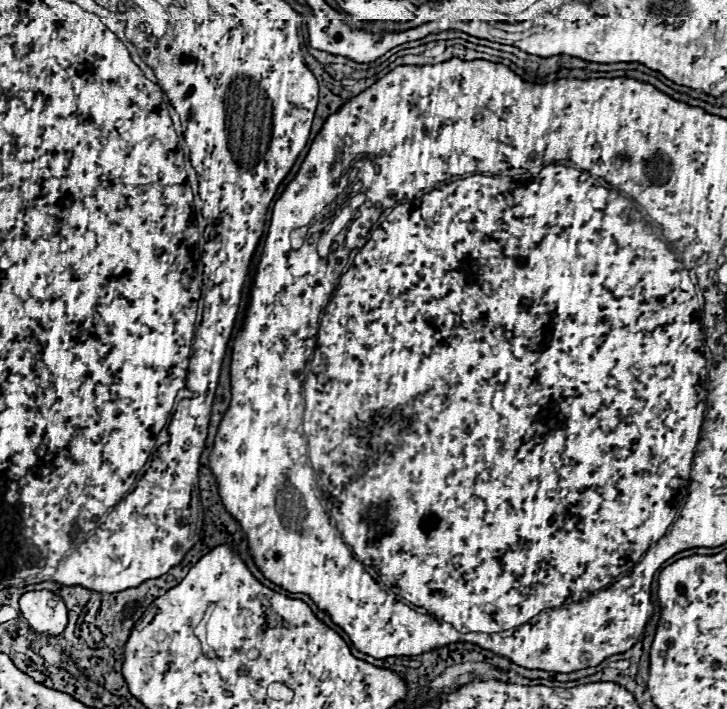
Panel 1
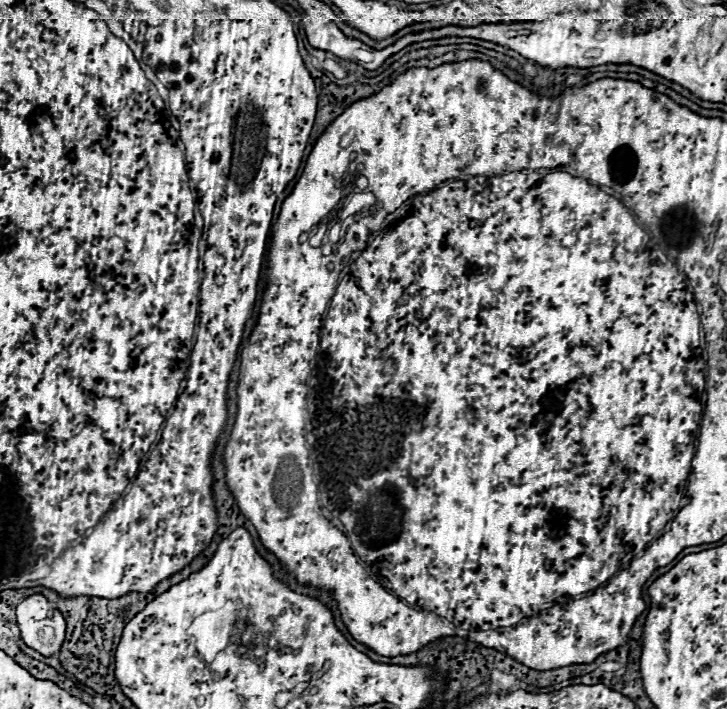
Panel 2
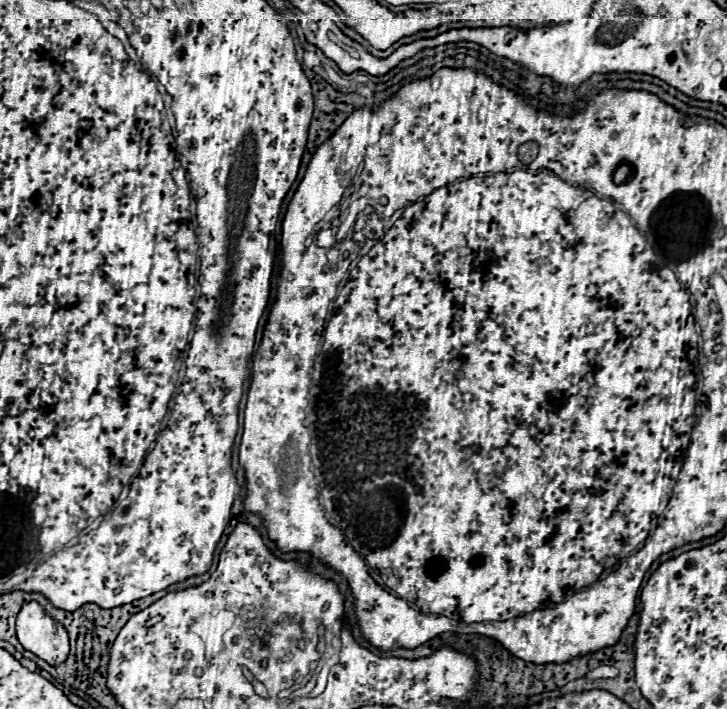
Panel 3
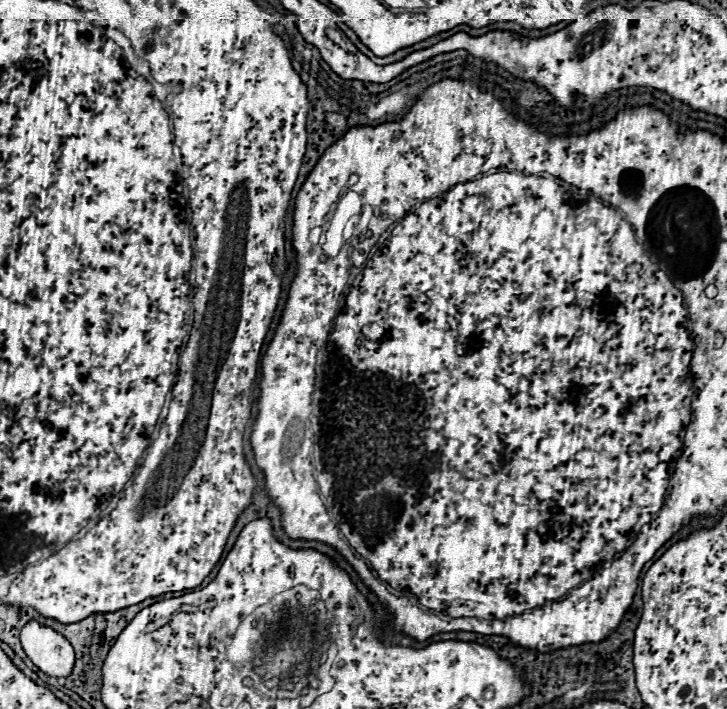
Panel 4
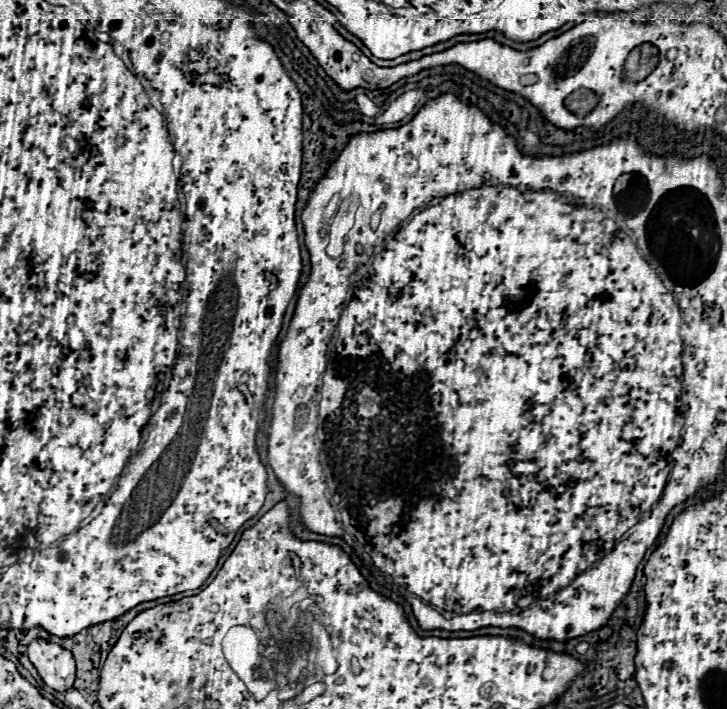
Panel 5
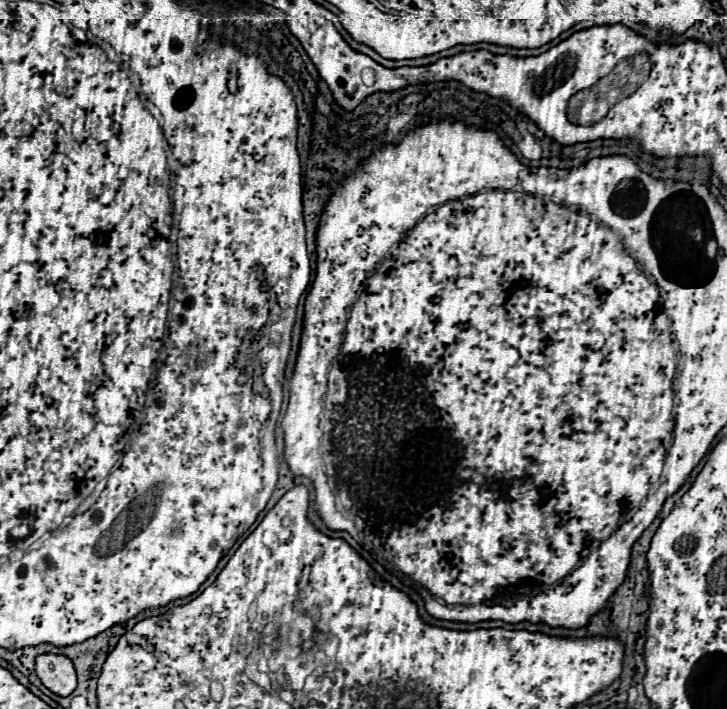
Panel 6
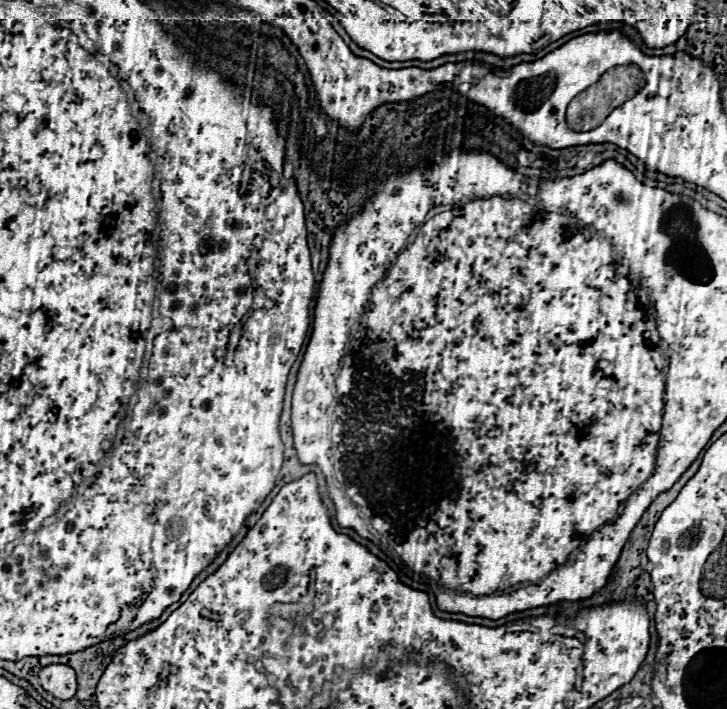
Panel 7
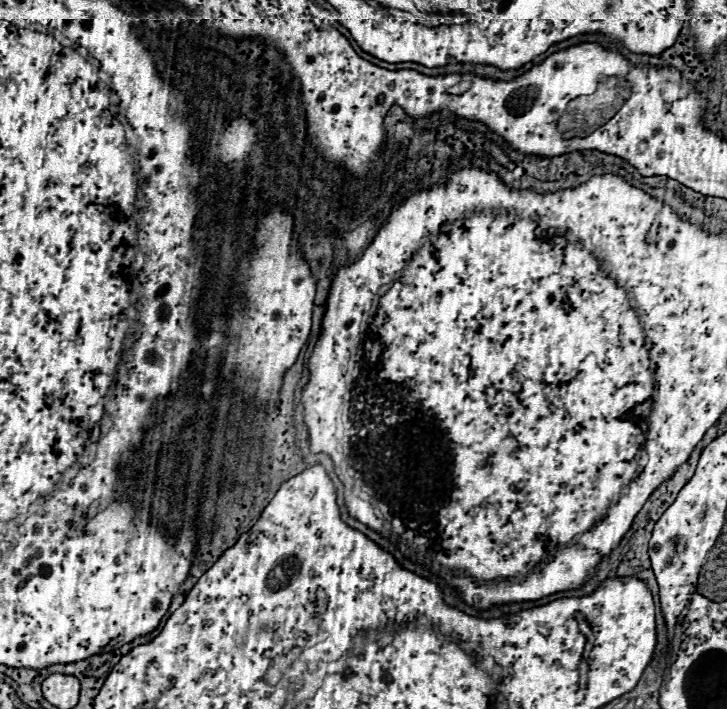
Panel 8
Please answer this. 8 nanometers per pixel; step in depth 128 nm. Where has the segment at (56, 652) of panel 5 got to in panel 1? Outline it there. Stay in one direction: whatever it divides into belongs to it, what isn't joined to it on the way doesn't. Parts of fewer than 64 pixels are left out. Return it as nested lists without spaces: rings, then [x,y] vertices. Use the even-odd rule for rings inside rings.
[[[32,590],[20,596],[20,614],[40,636],[58,636],[66,628],[66,606],[50,590]]]

